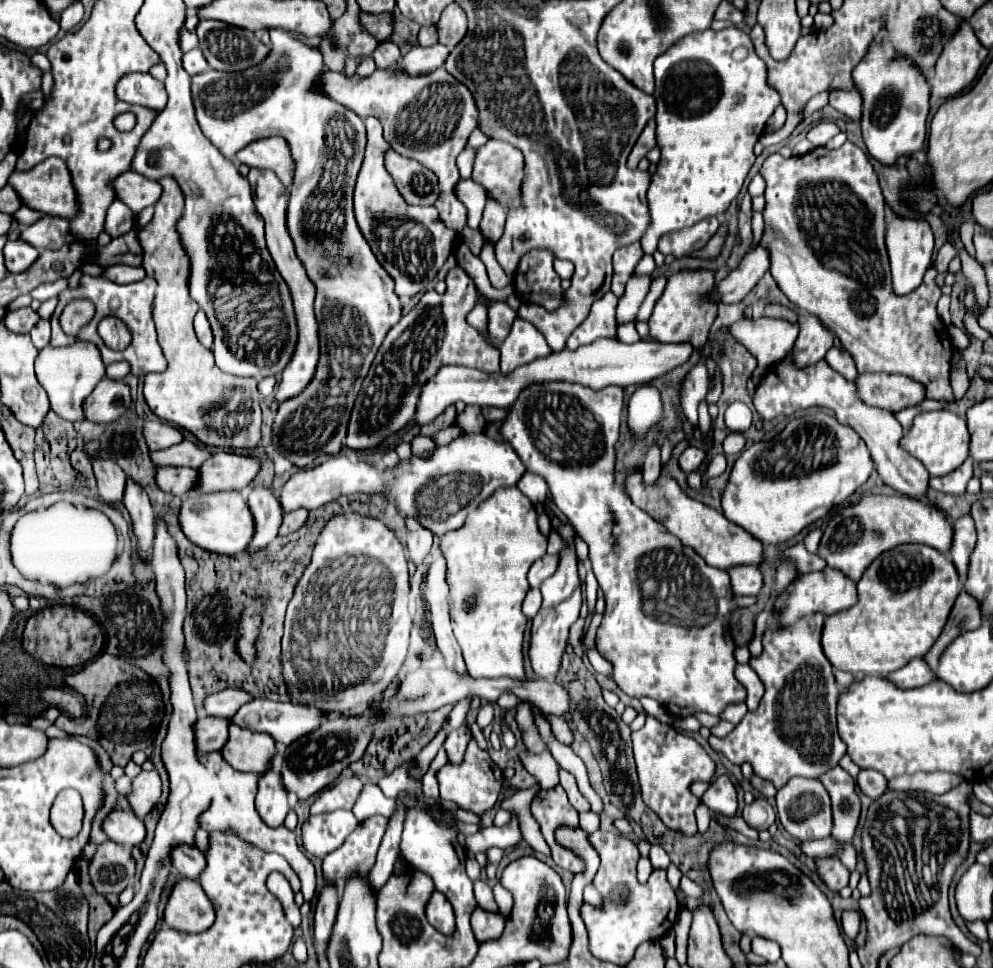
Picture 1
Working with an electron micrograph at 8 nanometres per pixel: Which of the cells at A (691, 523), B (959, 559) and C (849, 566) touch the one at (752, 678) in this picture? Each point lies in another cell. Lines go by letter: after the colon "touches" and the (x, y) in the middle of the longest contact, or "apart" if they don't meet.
A: apart
B: apart
C: apart

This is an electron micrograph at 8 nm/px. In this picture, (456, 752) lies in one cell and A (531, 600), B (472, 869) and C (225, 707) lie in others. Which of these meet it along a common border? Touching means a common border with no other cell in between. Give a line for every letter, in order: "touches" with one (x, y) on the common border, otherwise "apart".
A: apart
B: apart
C: apart

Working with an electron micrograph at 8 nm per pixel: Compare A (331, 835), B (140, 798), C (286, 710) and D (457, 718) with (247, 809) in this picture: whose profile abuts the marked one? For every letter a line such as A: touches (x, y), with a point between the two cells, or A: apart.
A: touches (305, 852)
B: apart
C: apart
D: apart

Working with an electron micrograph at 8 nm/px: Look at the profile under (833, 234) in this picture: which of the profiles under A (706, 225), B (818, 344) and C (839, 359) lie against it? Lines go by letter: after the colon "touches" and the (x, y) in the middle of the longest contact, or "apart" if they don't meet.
A: apart
B: touches (820, 320)
C: touches (853, 358)

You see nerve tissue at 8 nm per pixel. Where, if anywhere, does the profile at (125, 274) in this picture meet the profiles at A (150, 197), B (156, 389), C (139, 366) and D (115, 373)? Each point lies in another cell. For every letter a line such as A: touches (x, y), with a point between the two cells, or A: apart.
A: apart
B: touches (144, 270)
C: touches (120, 283)
D: apart

